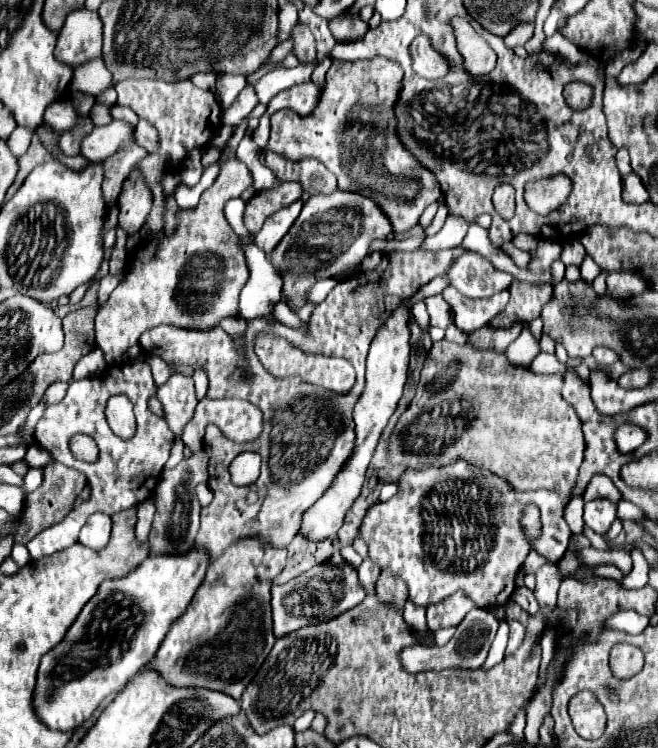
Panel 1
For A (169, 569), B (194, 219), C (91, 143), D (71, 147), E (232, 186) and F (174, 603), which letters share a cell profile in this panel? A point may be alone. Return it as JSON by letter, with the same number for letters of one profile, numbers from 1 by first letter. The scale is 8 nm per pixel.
{"A":1,"B":2,"C":3,"D":4,"E":2,"F":1}

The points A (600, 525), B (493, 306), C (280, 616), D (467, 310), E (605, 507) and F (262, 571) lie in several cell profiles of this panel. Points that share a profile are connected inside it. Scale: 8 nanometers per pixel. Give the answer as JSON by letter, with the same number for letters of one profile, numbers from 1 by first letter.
{"A":1,"B":2,"C":3,"D":2,"E":1,"F":4}

